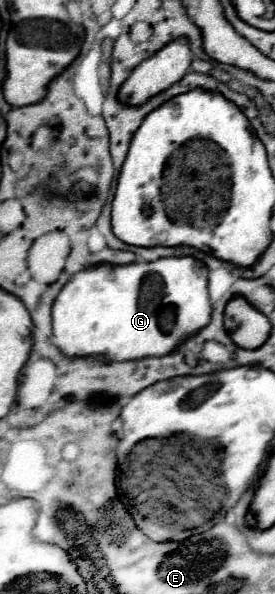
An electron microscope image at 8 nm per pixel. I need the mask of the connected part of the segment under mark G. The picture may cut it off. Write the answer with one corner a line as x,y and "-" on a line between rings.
189,255
163,257
151,263
87,267
65,283
53,303
51,343
69,357
101,355
107,361
167,355
179,339
209,323
207,275
207,265

